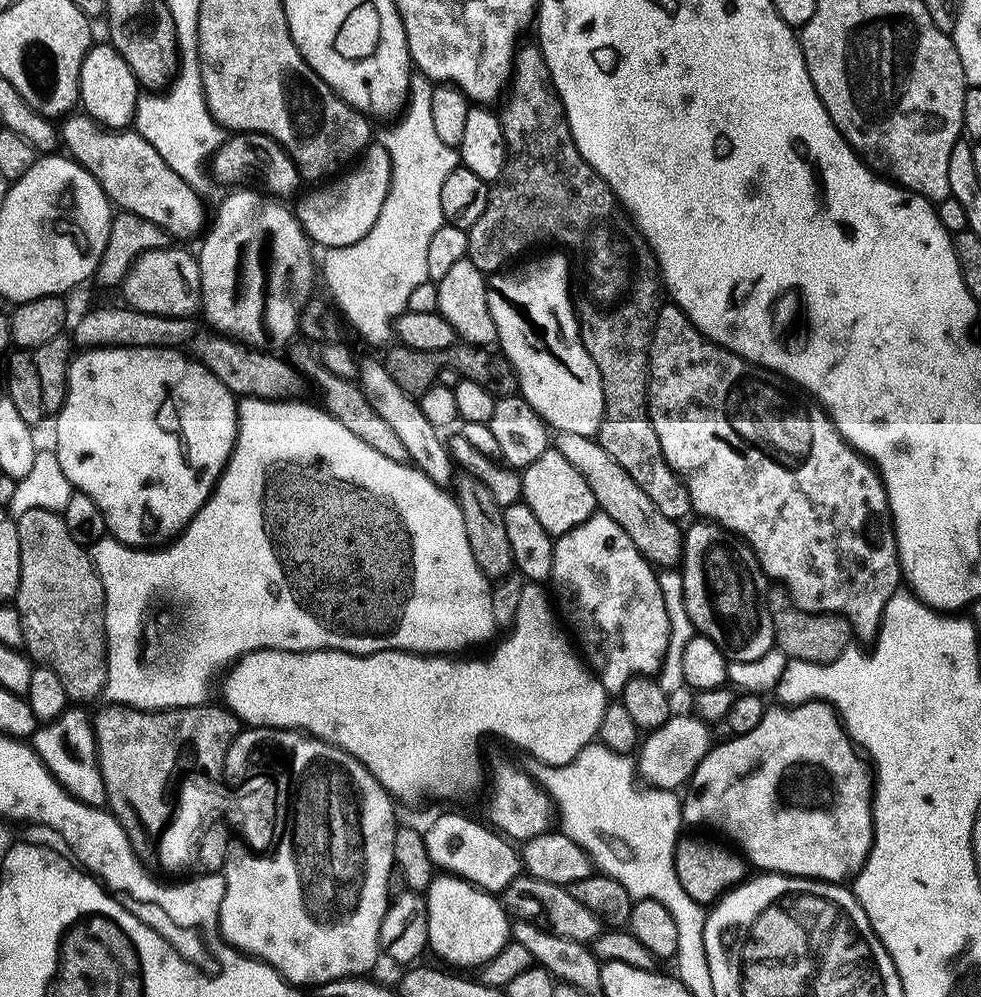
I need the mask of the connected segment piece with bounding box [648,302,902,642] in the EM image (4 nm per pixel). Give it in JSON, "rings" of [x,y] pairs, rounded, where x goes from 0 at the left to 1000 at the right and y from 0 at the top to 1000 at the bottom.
{"rings":[[[681,303],[673,310],[669,329],[665,332],[665,350],[661,356],[661,414],[667,427],[667,435],[671,435],[671,443],[675,443],[675,455],[679,463],[703,491],[706,515],[715,523],[732,526],[741,534],[759,542],[770,552],[773,564],[783,577],[784,583],[799,589],[807,597],[808,604],[818,612],[838,614],[845,618],[860,618],[866,624],[874,643],[892,643],[897,636],[903,608],[907,608],[907,600],[911,600],[911,596],[919,590],[913,528],[909,525],[907,504],[897,474],[893,472],[889,462],[877,456],[860,442],[852,424],[844,420],[843,413],[798,377],[784,373],[774,365],[766,365],[762,361],[749,357],[735,345],[721,341],[694,309]]]}

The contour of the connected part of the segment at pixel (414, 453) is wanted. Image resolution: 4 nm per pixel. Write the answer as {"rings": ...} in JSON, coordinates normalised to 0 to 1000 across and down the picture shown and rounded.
{"rings":[[[371,361],[367,366],[367,380],[365,382],[370,389],[377,407],[385,411],[385,415],[406,435],[407,441],[414,446],[414,452],[418,455],[418,462],[428,472],[441,481],[448,489],[460,490],[461,480],[467,477],[465,464],[461,462],[461,456],[457,454],[457,445],[452,441],[450,430],[440,426],[434,416],[428,410],[427,404],[421,398],[414,395],[402,379],[398,379],[394,364],[383,361]]]}

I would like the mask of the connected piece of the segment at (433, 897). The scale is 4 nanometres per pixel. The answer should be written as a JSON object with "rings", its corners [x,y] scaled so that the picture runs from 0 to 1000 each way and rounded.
{"rings":[[[449,877],[434,896],[434,902],[438,925],[436,949],[439,958],[454,963],[449,965],[458,972],[489,971],[508,962],[520,948],[523,924],[518,912],[503,896],[484,891],[466,879]]]}

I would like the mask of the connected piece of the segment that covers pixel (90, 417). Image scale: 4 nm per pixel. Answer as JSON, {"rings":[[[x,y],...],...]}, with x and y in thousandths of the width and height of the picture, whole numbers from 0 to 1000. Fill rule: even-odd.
{"rings":[[[103,349],[83,352],[74,360],[69,376],[69,401],[56,418],[55,452],[67,479],[78,494],[90,496],[99,505],[100,511],[107,518],[111,535],[131,550],[143,552],[148,548],[167,548],[178,543],[196,525],[196,521],[208,511],[210,504],[220,492],[221,485],[228,477],[228,470],[232,467],[232,460],[241,450],[241,440],[245,434],[245,405],[242,397],[223,379],[217,377],[209,365],[195,356],[187,357],[188,355],[178,349]]]}

